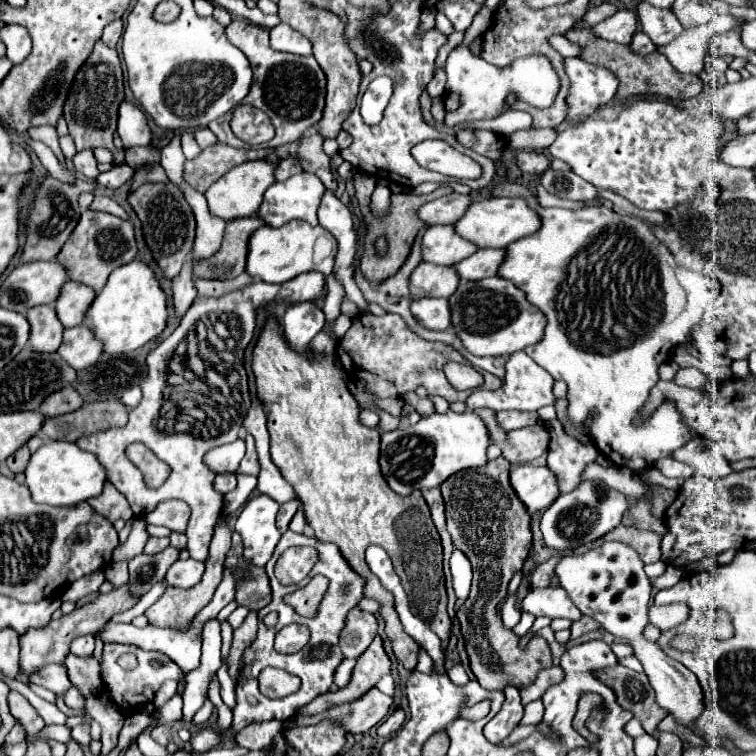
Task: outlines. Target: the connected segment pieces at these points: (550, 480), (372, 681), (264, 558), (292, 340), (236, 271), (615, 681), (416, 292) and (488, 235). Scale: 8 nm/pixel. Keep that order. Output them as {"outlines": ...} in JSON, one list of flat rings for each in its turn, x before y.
{"outlines":[[[518,465,510,471,510,481,530,513,546,509,560,495,556,475,548,467]],[[378,635,370,643,370,647,364,651,364,655,360,655,356,659,356,667,354,667,352,681,348,683,348,687,338,689,336,693,318,695,312,703,308,703,300,709,300,715,318,715,320,711,326,711,332,705,340,705,344,701,358,699,366,691,370,691,380,681,380,677,386,673,390,673,390,659,388,659,388,655,382,647,382,639]],[[268,495,252,497,242,509,236,531,244,541,244,561,256,567,264,567,280,541,276,527,278,503]],[[296,303,286,309,282,325,290,347,306,356,311,349,312,337,324,327,324,313,314,303]],[[244,217,244,219,234,219,226,225,224,241,220,251,206,259,200,261,194,269,196,277,204,279,232,279,238,277,246,269,246,253,248,253,248,239,250,235,262,227,260,219,256,217]],[[614,665,602,673,602,681,614,689,620,707,632,711,634,717,642,721,644,731,656,737,658,723,666,717,666,711,654,701,648,677,622,665]],[[420,263,410,279,412,297,450,297,460,283,454,267]],[[492,197,486,201,472,203,466,215,454,227,464,239,476,243,480,249,508,247,508,243,514,243,516,239,522,239,524,235,536,233,540,229,540,215,522,197]]]}

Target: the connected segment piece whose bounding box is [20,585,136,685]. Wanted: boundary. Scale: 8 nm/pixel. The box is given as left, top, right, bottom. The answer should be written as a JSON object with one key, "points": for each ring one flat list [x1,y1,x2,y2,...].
{"points":[[128,585,120,587,120,589,114,589,106,595,98,595,94,601,86,603,84,607,80,609,74,609,72,613,64,615,62,619,58,621,50,621,48,627,44,629,30,629,22,635,20,639,20,667,22,667,22,673,20,673,20,681,24,685,30,685,30,675,40,671,42,667,50,665,50,663,64,663,66,655,70,653,70,643,72,639,80,637,80,635,88,635,88,633,94,633,96,629,100,629,106,621,112,619,112,615,116,613,122,613,122,611,128,611,130,607,136,605,136,599,128,593]]}

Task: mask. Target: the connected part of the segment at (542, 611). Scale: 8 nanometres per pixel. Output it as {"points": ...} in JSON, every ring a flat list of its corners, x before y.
{"points":[[546,587,546,589,530,589,522,599,522,611,532,613,534,617,546,615,550,619,566,617,570,621,578,621,582,617,580,609,570,601,568,593,562,587]]}

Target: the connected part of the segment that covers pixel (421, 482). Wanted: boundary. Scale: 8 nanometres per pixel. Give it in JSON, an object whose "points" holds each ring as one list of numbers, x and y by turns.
{"points":[[476,411,434,413,430,417,422,417,416,425,402,425,400,429,382,435,382,475,398,495,410,495,414,489,440,487,456,471,482,467,488,461,486,451,490,443,488,427]]}

